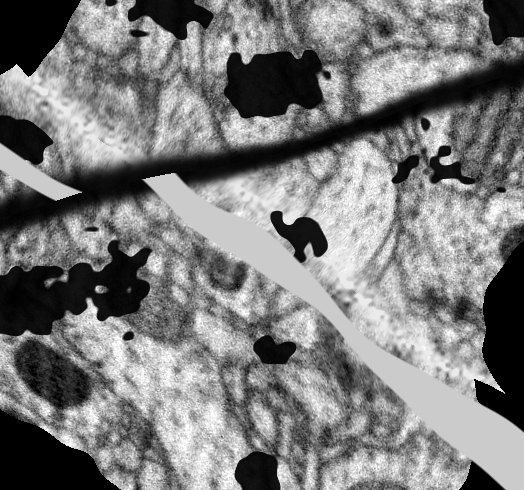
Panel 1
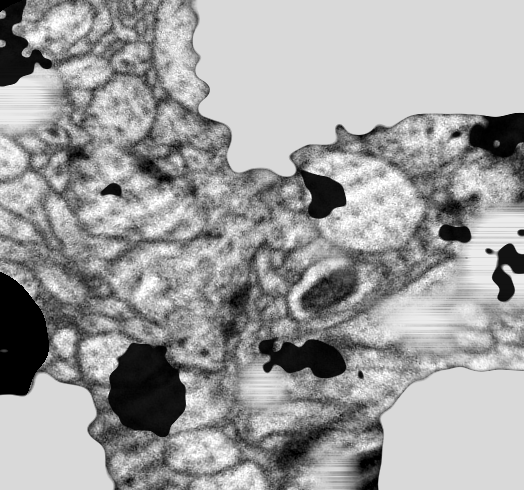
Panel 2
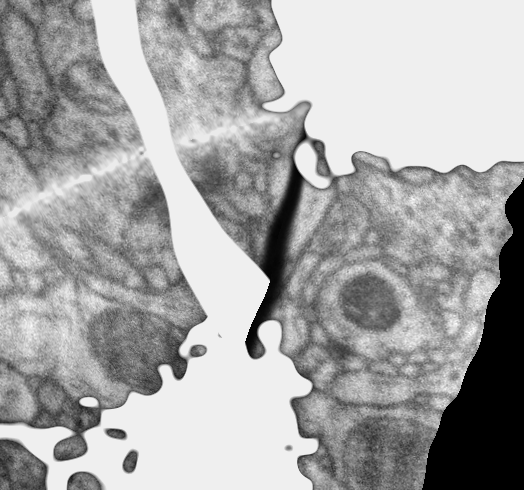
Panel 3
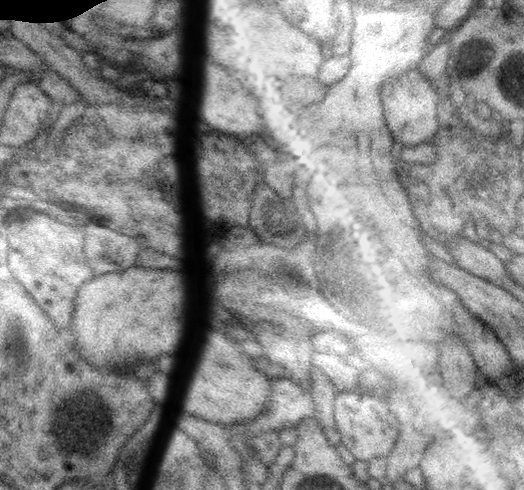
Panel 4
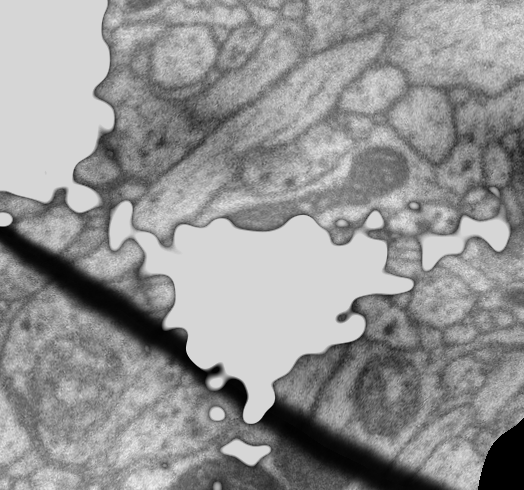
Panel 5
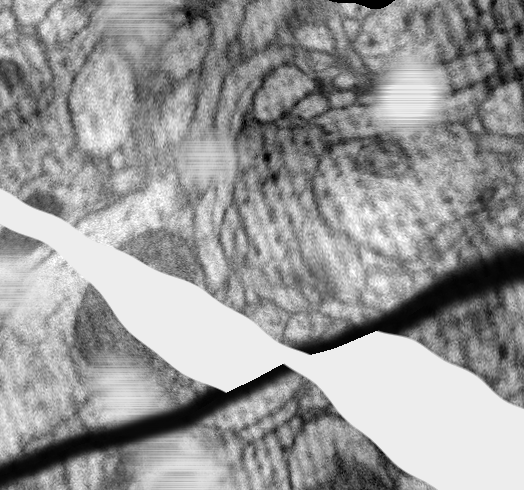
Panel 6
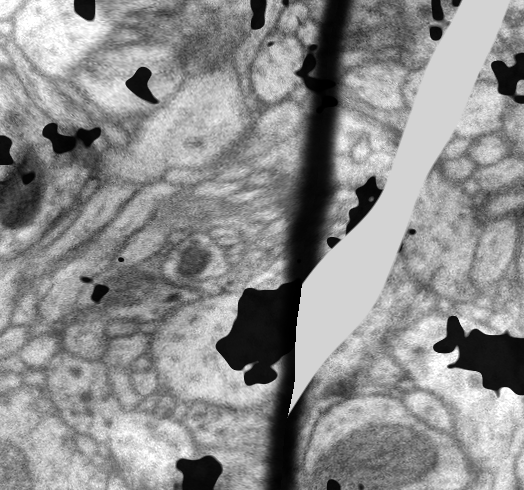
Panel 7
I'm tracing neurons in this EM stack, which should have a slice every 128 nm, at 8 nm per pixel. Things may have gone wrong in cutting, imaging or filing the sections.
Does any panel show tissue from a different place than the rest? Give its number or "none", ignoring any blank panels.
none

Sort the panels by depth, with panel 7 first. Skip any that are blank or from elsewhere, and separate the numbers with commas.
7, 2, 1, 6, 3, 4, 5

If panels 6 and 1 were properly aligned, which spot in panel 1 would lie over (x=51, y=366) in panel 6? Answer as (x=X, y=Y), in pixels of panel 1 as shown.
(x=190, y=383)

